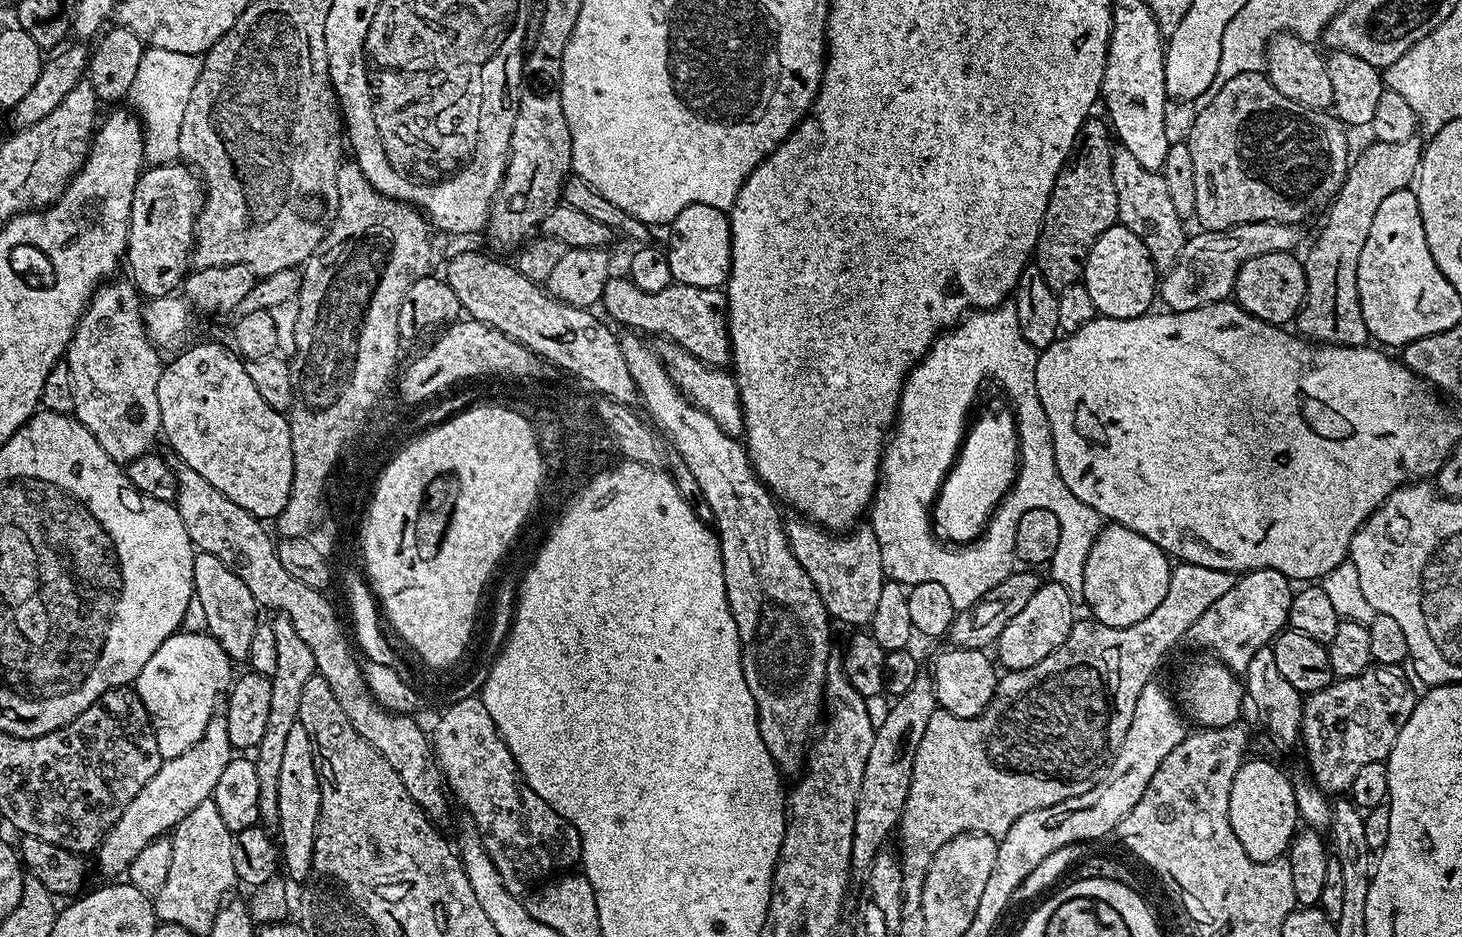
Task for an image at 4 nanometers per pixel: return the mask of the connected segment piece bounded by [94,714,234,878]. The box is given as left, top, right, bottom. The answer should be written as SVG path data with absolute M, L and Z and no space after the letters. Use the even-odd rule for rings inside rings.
M213 714L199 742L190 746L186 754L163 761L158 774L154 774L154 778L150 778L150 782L146 782L146 786L134 794L134 802L122 810L122 818L118 818L118 822L114 822L111 830L104 835L94 852L101 874L108 876L104 878L119 877L116 876L119 872L120 875L127 873L130 862L134 862L138 853L146 850L148 843L171 833L176 824L182 822L182 818L186 818L194 806L198 806L198 802L213 799L218 778L222 778L222 770L226 770L232 759L234 749L226 730L226 718L222 714Z

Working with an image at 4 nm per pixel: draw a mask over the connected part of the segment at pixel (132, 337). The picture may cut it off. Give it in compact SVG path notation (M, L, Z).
M112 278L101 284L96 293L93 294L92 301L84 307L84 313L80 315L80 321L74 330L72 341L68 344L66 363L74 382L74 406L76 407L74 415L76 419L80 421L82 426L86 426L86 430L90 430L90 434L94 434L94 438L98 438L98 446L102 446L102 450L106 450L106 454L110 454L112 460L121 466L127 466L134 458L138 458L143 452L149 451L153 447L152 443L155 442L156 436L158 440L161 435L160 411L158 410L158 378L162 371L162 359L160 360L161 353L156 345L148 337L148 331L144 325L144 309L140 293L132 285L131 279L120 279Z

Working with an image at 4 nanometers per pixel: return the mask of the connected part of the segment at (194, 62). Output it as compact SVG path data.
M147 47L138 64L137 77L128 91L127 101L131 102L144 131L144 158L150 166L175 163L179 159L178 150L179 131L182 128L183 115L190 100L191 91L201 73L203 59L200 56L181 54L178 51L162 50L161 48Z

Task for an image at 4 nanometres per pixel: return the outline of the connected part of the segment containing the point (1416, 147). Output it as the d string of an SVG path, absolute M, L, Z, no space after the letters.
M1415 134L1402 142L1376 140L1357 160L1355 157L1351 161L1348 177L1332 197L1332 203L1327 205L1328 217L1308 257L1302 260L1306 294L1304 305L1296 313L1294 328L1305 340L1346 346L1364 346L1369 343L1366 318L1362 318L1358 294L1358 258L1362 258L1362 246L1366 246L1378 206L1382 206L1382 201L1389 194L1394 194L1394 190L1407 188L1415 181L1420 170L1421 155L1422 140Z

